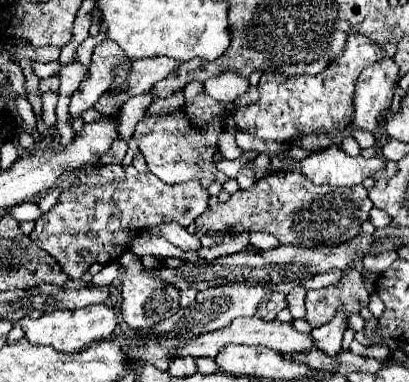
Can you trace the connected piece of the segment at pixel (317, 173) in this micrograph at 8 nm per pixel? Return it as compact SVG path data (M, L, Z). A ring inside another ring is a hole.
M327 148L325 152L317 152L299 162L301 174L305 174L313 184L329 184L329 186L355 186L375 172L385 168L385 160L381 158L363 158L363 156L347 156L341 148Z

